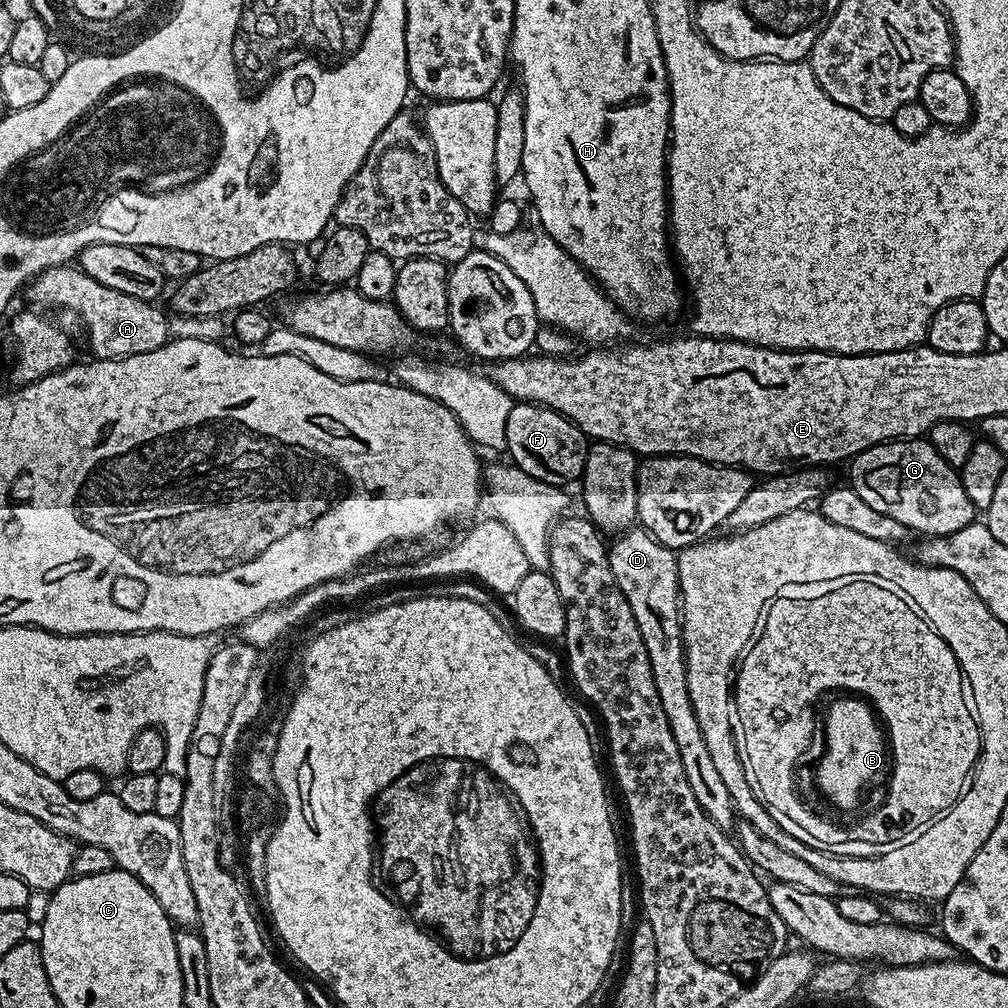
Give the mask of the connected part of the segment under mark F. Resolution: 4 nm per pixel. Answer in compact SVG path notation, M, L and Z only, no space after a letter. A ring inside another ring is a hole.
M516 402L506 412L506 442L511 463L520 467L526 474L542 482L568 486L571 480L579 481L586 462L589 441L584 432L572 420L567 420L560 412L531 402Z

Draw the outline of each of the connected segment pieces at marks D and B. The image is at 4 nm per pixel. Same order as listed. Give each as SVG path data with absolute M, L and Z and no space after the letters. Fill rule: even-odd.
M632 526L619 533L611 541L608 548L608 568L614 574L614 582L618 582L618 590L630 602L630 610L634 610L634 618L638 622L638 630L642 634L642 642L646 642L646 654L650 654L650 670L654 674L654 686L658 686L658 702L662 702L662 711L666 713L666 722L670 722L670 734L674 734L674 743L678 746L678 754L682 754L682 770L686 770L686 782L690 782L690 790L694 790L694 798L698 798L698 806L706 810L706 814L717 826L728 830L737 823L736 807L730 798L730 790L726 790L726 782L714 767L710 758L710 749L706 746L706 737L702 735L702 726L698 726L698 718L694 714L694 706L690 702L690 686L686 686L686 662L684 661L684 626L680 615L680 583L678 582L677 553L673 549L662 546L645 528Z
M828 687L826 700L820 702L820 712L810 716L811 728L809 728L806 752L808 758L802 760L796 772L812 770L812 786L808 782L802 782L800 790L796 792L796 801L800 803L804 811L815 813L823 824L832 824L832 827L840 827L841 830L859 828L866 820L873 819L876 813L883 811L882 798L886 794L886 786L893 784L894 770L896 770L896 754L894 754L894 739L890 732L889 720L881 712L880 705L874 702L864 702L854 694L852 690L841 687ZM826 790L832 796L826 794L812 794Z

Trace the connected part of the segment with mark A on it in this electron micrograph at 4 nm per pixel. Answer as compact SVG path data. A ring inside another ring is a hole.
M72 264L50 267L40 272L25 287L24 294L27 294L33 307L42 310L60 308L80 315L92 352L90 354L97 360L119 360L134 354L150 353L168 343L171 337L169 317L158 308L159 305L102 286Z

